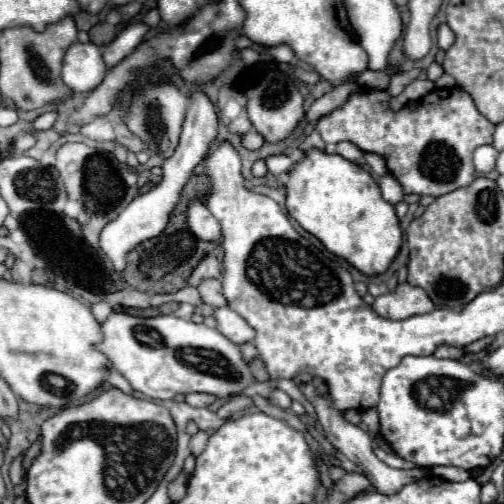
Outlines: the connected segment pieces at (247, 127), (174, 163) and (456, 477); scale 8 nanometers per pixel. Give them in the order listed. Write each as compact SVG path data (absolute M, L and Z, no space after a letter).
M242 112L236 120L232 120L230 124L228 124L228 130L230 130L230 134L248 134L250 130L252 130L252 124L250 124L250 120L248 120L248 116L246 116L246 112Z
M202 92L192 94L190 106L188 106L188 112L184 118L184 126L182 126L180 144L176 146L172 158L168 158L162 164L162 182L156 184L152 190L136 196L122 210L122 214L118 214L116 220L112 220L104 226L104 230L100 234L100 248L112 260L112 264L118 272L122 272L126 268L126 254L132 248L136 248L136 244L150 240L150 238L156 238L156 236L160 236L160 232L164 232L170 214L180 200L184 184L194 174L194 168L204 160L204 156L208 154L208 148L212 148L216 134L218 134L218 118L216 118L216 110L214 110L212 102Z
M436 466L432 468L432 474L444 478L444 480L452 480L452 482L460 482L460 480L468 480L470 474L458 468L450 468L450 466Z

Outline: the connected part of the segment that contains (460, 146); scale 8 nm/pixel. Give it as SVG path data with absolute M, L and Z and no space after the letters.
M458 88L432 90L418 102L414 112L402 108L396 114L390 112L388 98L390 96L380 90L352 94L344 106L322 116L316 130L328 146L348 140L362 152L380 154L406 194L438 198L468 186L474 180L472 152L478 146L492 144L494 134L494 124L476 110L472 98Z

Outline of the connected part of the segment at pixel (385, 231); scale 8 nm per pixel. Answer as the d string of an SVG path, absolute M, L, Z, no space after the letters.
M308 150L304 160L298 162L290 170L290 180L286 184L286 208L288 214L312 236L316 236L328 252L332 252L338 258L344 258L350 266L354 266L358 272L366 276L384 274L392 260L396 258L400 246L402 246L402 228L398 224L394 206L388 204L378 184L372 180L372 176L362 170L358 164L338 156L338 154L326 154L322 150Z

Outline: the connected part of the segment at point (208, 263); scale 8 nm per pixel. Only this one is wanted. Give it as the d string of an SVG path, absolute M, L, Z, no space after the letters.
M208 254L198 266L196 270L192 272L192 276L188 278L188 286L198 286L200 280L206 280L206 278L220 278L220 262L216 260L214 254Z

